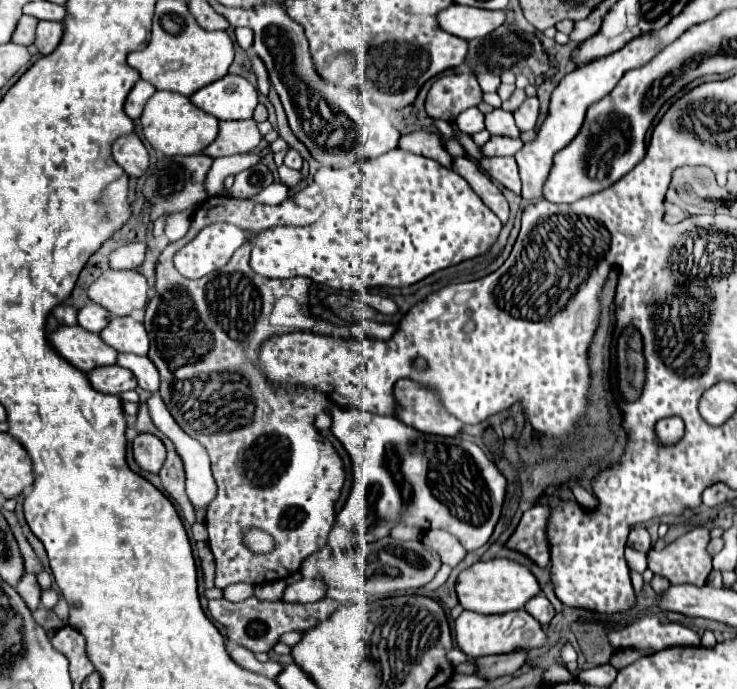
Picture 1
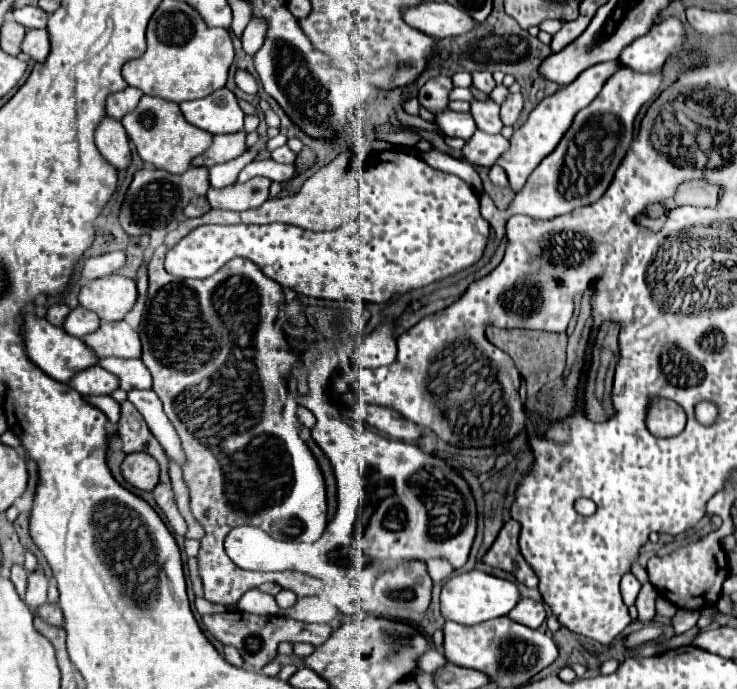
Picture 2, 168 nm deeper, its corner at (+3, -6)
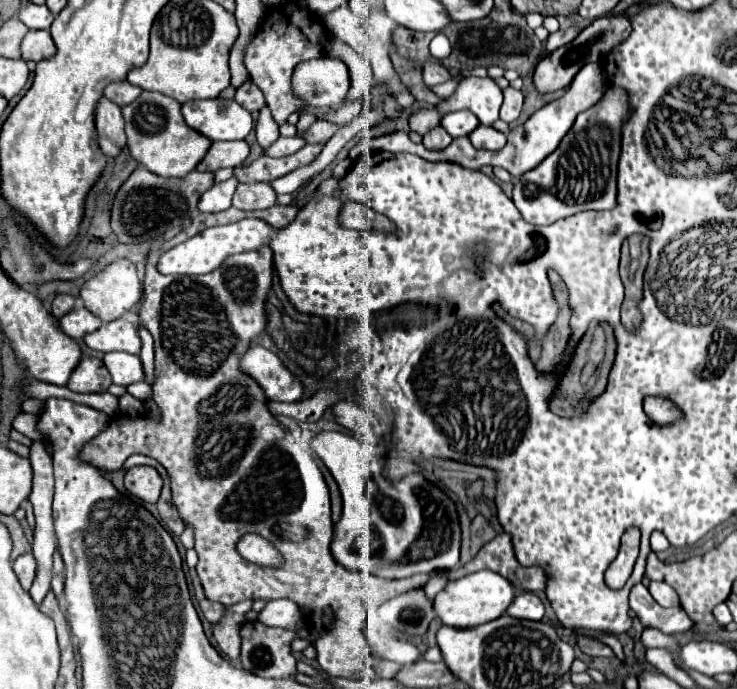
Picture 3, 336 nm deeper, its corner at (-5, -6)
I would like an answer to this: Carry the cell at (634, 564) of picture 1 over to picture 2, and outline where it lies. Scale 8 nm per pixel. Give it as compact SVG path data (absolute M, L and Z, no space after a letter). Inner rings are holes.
M628 573L628 575L624 575L622 577L622 581L620 581L620 591L622 591L622 599L624 599L624 603L628 605L628 607L632 607L634 603L636 603L636 597L638 597L638 593L640 593L640 581L632 575L632 573Z

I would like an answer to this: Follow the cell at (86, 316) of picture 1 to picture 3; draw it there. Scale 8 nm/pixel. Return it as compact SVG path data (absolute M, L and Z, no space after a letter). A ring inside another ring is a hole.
M72 309L60 319L62 331L72 339L82 339L88 333L96 331L100 325L102 321L96 315L92 315L88 309Z

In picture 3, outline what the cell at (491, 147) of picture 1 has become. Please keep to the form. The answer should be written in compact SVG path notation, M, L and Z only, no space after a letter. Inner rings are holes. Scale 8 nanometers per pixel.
M480 125L470 133L470 141L476 149L486 149L486 151L498 151L506 145L506 135L496 131L494 127L484 127Z

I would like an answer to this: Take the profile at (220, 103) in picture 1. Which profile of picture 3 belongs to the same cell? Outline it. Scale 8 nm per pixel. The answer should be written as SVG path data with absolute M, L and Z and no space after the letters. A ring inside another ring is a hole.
M204 99L188 101L182 105L186 123L210 141L236 141L244 139L252 127L252 115L234 99Z

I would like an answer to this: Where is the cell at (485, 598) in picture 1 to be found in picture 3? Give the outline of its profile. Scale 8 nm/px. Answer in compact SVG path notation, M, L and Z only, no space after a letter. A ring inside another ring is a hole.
M478 571L456 581L448 581L448 585L434 597L434 611L442 619L444 625L450 627L478 627L482 623L494 621L506 613L510 603L514 601L516 591L508 579L492 571Z

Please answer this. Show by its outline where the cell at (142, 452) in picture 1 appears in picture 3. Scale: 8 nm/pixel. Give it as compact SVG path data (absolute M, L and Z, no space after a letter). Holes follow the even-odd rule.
M142 465L142 467L128 469L128 473L124 477L124 485L134 497L148 501L148 503L156 503L160 497L162 479L154 467Z

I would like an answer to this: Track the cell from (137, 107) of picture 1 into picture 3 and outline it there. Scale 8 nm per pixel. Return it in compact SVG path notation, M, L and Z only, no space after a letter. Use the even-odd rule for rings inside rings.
M116 81L110 83L104 91L104 97L110 99L112 103L116 103L118 107L126 107L126 103L132 103L134 99L138 99L138 95L142 93L140 87L130 85L128 81Z

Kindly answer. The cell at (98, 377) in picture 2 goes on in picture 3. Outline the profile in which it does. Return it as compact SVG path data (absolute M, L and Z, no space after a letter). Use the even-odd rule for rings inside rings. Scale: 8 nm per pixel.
M82 357L68 381L68 389L76 393L98 393L106 391L110 385L112 379L108 375L108 369L96 357Z

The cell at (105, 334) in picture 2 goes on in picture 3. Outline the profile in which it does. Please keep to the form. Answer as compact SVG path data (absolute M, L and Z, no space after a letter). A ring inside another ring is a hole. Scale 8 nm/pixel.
M116 319L110 323L102 323L100 329L84 337L86 345L94 351L126 351L138 355L142 349L142 341L138 337L138 329L126 319Z

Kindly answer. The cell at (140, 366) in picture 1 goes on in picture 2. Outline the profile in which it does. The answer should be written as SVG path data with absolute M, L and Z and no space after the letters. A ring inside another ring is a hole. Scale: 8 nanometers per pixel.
M104 357L98 363L102 369L110 371L118 377L120 389L150 389L152 377L148 375L148 369L144 367L142 359L120 359L120 357Z

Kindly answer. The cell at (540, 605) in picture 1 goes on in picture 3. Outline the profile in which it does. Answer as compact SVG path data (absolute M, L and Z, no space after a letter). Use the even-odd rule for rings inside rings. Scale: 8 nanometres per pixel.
M518 593L512 605L506 609L510 617L540 621L544 617L544 605L534 593Z

